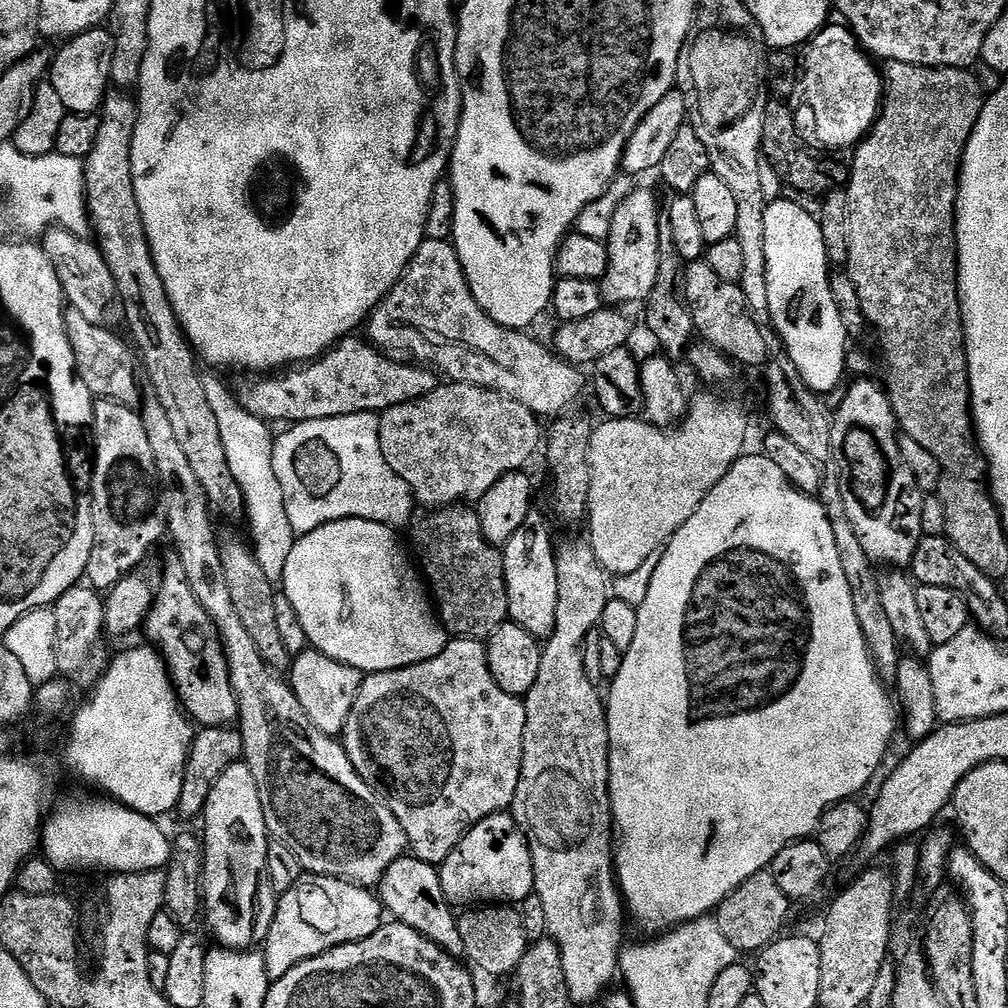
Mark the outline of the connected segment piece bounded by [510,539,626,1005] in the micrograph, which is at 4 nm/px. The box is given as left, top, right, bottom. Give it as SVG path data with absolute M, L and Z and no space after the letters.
M583 539L581 540L582 541L572 540L569 544L559 545L556 554L556 569L558 570L558 610L556 611L556 621L554 622L552 635L547 637L540 654L538 678L534 682L534 686L530 686L527 696L523 697L523 702L526 706L526 730L522 738L522 774L518 778L518 790L514 794L514 802L510 809L510 815L515 818L517 826L522 830L522 834L528 843L530 858L534 862L534 886L536 887L534 895L538 898L542 898L542 907L546 914L548 936L556 943L562 956L562 974L566 974L566 990L568 991L569 1001L571 1001L573 1005L592 1004L596 999L599 1001L601 997L613 987L613 985L611 986L612 979L614 979L615 976L617 979L618 969L620 967L620 953L622 951L622 945L625 943L625 941L623 942L624 920L626 921L626 909L616 883L616 874L612 863L614 837L612 834L610 790L608 789L608 779L610 778L610 766L608 765L608 747L610 746L608 714L605 701L602 699L598 688L586 680L585 667L583 666L583 648L586 642L586 636L598 628L600 619L602 618L602 610L606 610L606 602L610 599L610 576L598 562L591 543L585 542Z

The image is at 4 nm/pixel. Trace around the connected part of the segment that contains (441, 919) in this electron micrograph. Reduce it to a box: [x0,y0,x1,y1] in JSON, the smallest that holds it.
[378,854,464,956]

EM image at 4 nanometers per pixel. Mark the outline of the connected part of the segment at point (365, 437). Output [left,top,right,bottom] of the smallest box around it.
[274,413,413,538]

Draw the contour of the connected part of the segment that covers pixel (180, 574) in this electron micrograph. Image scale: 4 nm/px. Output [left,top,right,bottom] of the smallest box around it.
[142,558,240,728]

